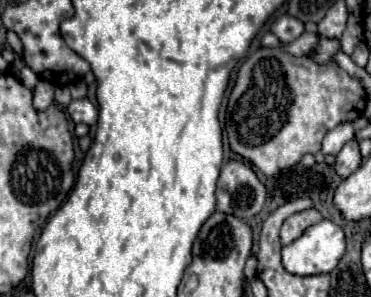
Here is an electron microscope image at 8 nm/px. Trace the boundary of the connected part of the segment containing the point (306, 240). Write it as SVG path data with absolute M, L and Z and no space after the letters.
M324 219L306 229L300 239L282 247L282 265L292 275L330 273L340 263L344 249L344 231Z

